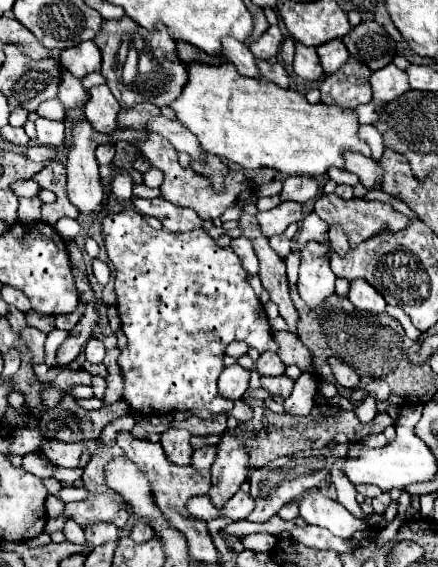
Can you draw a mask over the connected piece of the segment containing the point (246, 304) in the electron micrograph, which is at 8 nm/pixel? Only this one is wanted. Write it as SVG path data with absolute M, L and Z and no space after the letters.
M131 208L108 215L102 223L105 249L115 265L115 293L121 331L127 337L127 351L121 351L119 367L125 379L123 399L129 409L133 409L133 413L143 413L143 417L191 409L209 409L215 415L229 411L233 403L217 391L225 347L231 341L245 341L259 353L277 351L267 315L261 311L261 301L247 281L251 275L243 269L237 253L231 247L219 247L203 229L185 233L153 229Z

